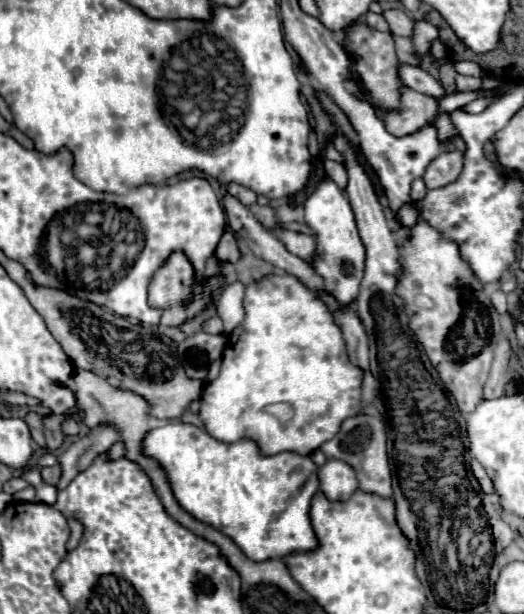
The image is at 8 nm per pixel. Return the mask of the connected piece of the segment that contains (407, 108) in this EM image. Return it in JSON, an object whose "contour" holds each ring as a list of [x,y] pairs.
{"contour":[[[402,88],[402,114],[390,114],[386,118],[386,128],[394,136],[410,136],[428,124],[438,120],[438,100],[426,98],[416,90]]]}

